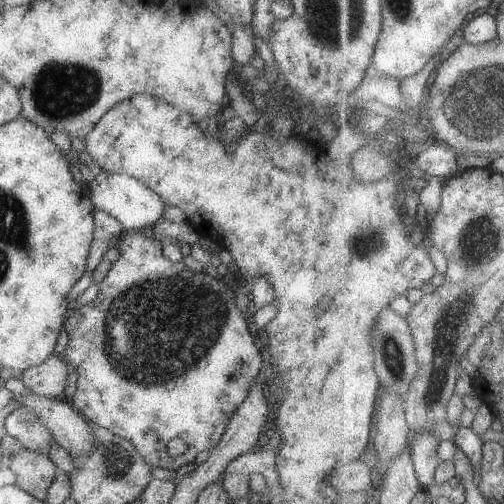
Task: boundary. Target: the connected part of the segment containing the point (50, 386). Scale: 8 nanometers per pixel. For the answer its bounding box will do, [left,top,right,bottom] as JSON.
[22,354,67,398]

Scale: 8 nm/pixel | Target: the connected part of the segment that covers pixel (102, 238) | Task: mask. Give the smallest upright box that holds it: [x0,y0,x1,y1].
[86,210,123,272]

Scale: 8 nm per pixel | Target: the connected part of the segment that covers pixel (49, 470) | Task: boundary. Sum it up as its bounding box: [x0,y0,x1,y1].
[9,447,59,501]

